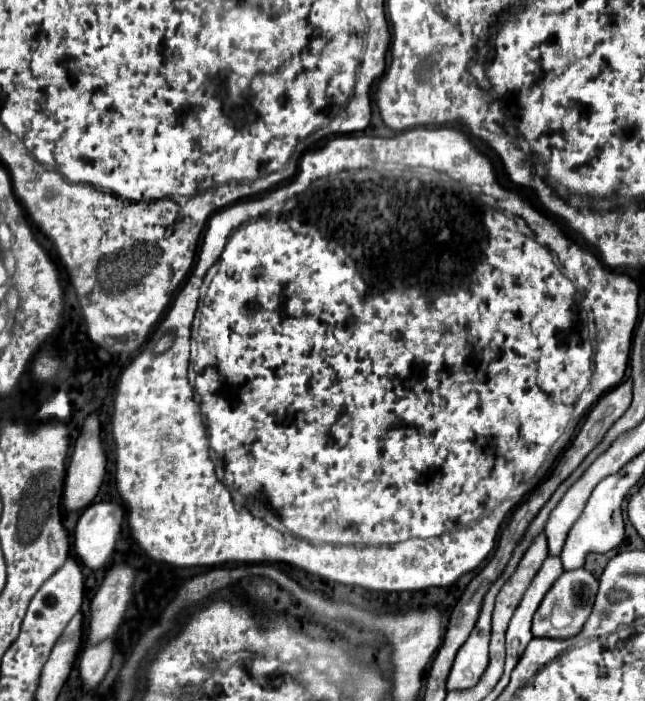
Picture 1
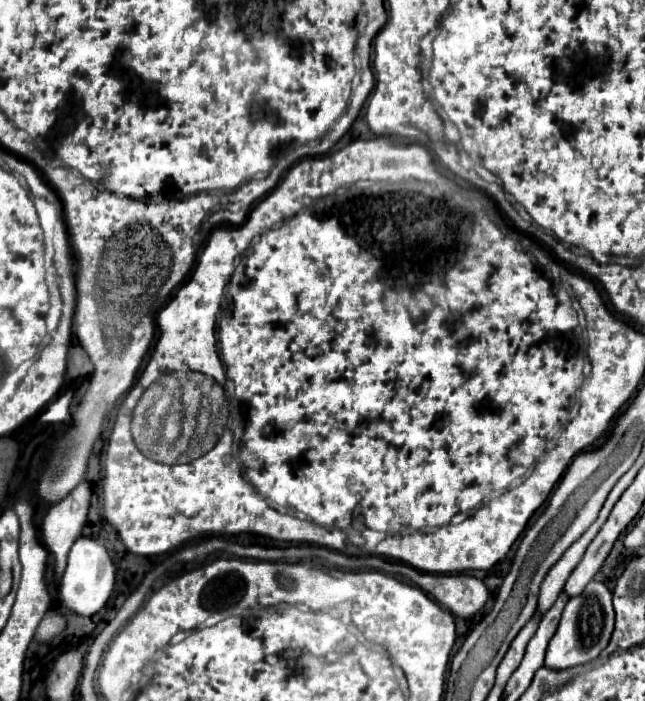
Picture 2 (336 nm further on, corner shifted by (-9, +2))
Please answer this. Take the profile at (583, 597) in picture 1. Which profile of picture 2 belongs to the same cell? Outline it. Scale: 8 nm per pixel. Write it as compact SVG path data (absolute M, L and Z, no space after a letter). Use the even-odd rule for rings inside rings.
M590 582L580 596L568 600L568 604L562 612L560 626L558 626L554 638L550 640L544 666L550 670L566 670L566 668L574 668L574 666L592 662L608 646L612 630L614 630L612 592L602 582Z

